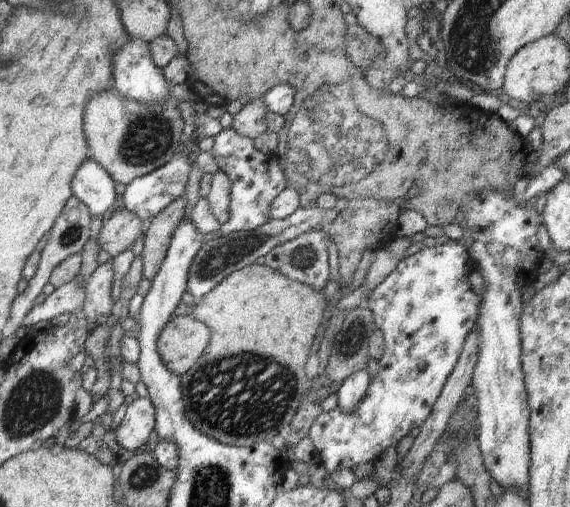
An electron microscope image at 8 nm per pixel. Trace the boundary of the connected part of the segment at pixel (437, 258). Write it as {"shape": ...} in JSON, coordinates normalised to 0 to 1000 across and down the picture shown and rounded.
{"shape":[[[789,473],[779,481],[746,487],[735,493],[733,499],[711,507],[696,523],[696,529],[686,540],[682,540],[682,544],[679,544],[679,548],[675,548],[675,552],[668,556],[665,564],[660,564],[653,572],[649,586],[639,604],[651,611],[660,647],[672,655],[675,696],[672,698],[670,706],[665,708],[663,734],[658,738],[658,742],[651,744],[651,757],[642,769],[640,781],[630,795],[626,809],[621,809],[616,815],[605,815],[595,805],[567,811],[567,815],[560,819],[556,828],[549,834],[540,860],[551,880],[551,907],[570,919],[575,937],[588,931],[588,927],[591,927],[595,921],[609,921],[611,925],[618,927],[618,923],[628,915],[651,909],[654,911],[661,901],[667,901],[668,895],[672,895],[672,890],[679,886],[681,880],[696,880],[696,874],[704,868],[704,864],[707,864],[707,860],[714,860],[714,856],[718,858],[718,852],[725,844],[735,844],[735,840],[739,840],[746,828],[749,828],[763,791],[772,783],[774,771],[777,769],[788,740],[796,732],[818,663],[828,653],[828,647],[835,639],[835,631],[840,623],[840,606],[846,588],[835,576],[830,576],[830,570],[825,566],[821,544],[826,538],[826,533],[828,521],[823,493],[819,493],[816,485]]]}

